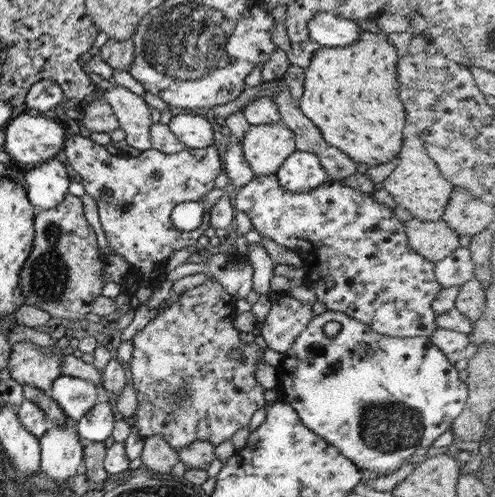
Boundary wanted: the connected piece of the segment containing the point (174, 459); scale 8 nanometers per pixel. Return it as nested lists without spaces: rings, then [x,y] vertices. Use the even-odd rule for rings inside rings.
[[[161,435],[143,438],[140,459],[141,466],[161,474],[169,473],[180,461],[177,449],[174,449]]]

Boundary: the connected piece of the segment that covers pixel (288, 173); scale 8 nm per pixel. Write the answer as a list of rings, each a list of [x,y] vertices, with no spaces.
[[[294,151],[283,160],[283,164],[277,168],[274,175],[286,191],[292,193],[310,191],[327,180],[324,168],[318,163],[319,160],[313,154]]]

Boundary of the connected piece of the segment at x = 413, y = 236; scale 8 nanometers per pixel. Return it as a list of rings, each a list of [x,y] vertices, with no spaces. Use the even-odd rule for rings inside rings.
[[[415,218],[403,223],[403,232],[410,247],[425,260],[436,263],[458,247],[458,236],[442,220],[421,221]]]

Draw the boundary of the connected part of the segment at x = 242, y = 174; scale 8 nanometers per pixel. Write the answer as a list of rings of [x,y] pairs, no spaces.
[[[232,136],[226,140],[226,144],[221,148],[221,156],[223,157],[225,176],[235,188],[240,189],[253,178],[254,174],[247,166],[247,162],[243,160],[243,154],[241,154],[242,142],[235,141]]]

